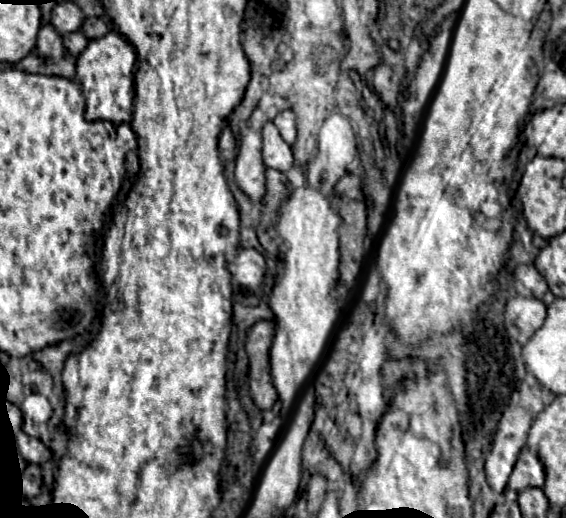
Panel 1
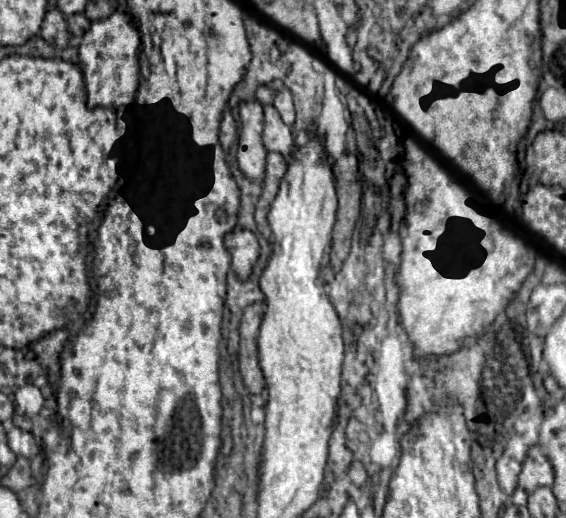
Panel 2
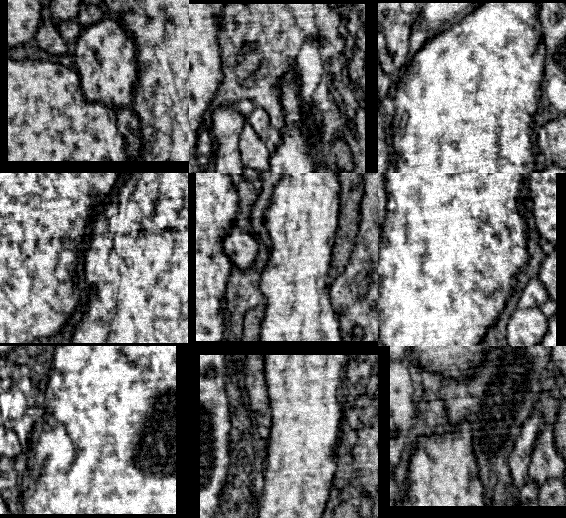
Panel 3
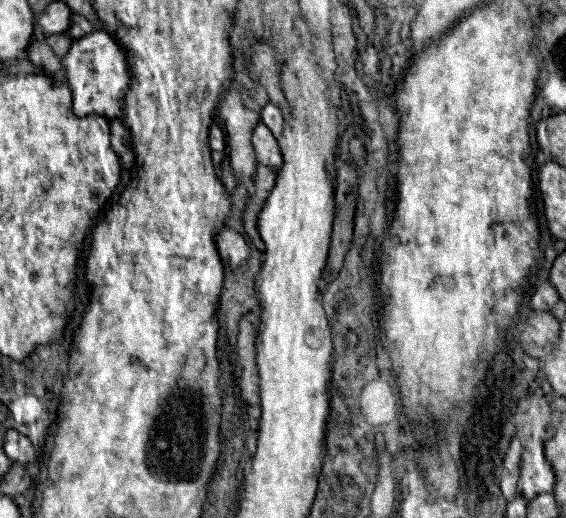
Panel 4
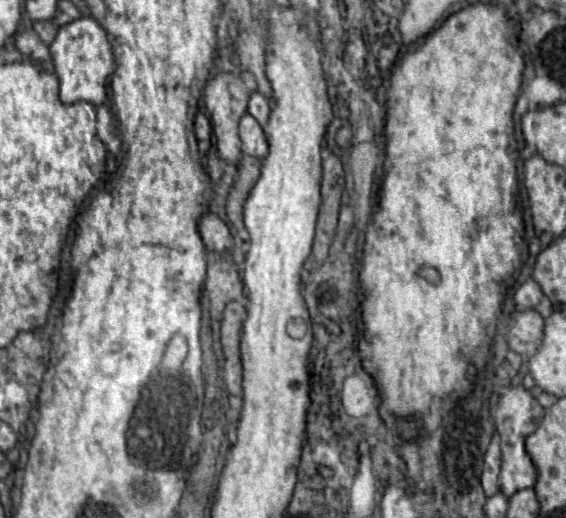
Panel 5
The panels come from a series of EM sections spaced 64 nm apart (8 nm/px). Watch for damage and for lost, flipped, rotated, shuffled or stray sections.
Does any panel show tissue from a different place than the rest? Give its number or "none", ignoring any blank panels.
none

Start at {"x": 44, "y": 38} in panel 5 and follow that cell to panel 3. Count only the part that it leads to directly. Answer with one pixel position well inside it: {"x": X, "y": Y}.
{"x": 70, "y": 30}

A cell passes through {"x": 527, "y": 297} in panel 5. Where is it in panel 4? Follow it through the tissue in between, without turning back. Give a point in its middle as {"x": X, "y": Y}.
{"x": 547, "y": 297}

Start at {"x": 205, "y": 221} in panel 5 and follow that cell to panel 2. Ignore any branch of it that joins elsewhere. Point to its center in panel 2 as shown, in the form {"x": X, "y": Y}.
{"x": 244, "y": 246}

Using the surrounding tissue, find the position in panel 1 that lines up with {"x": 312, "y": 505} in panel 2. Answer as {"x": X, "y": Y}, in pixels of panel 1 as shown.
{"x": 292, "y": 507}

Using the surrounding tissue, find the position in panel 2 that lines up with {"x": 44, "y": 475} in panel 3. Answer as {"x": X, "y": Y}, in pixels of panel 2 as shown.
{"x": 59, "y": 476}

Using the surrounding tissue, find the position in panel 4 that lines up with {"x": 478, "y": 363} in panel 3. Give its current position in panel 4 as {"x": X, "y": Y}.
{"x": 466, "y": 376}

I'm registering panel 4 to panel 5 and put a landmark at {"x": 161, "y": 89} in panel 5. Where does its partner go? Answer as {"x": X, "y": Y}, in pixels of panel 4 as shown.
{"x": 174, "y": 101}

